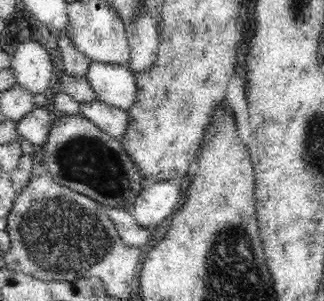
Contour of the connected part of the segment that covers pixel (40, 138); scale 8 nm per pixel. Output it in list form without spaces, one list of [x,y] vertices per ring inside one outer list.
[[[47,107],[34,108],[17,122],[17,130],[19,135],[32,145],[43,146],[53,126],[53,120],[54,115]]]

